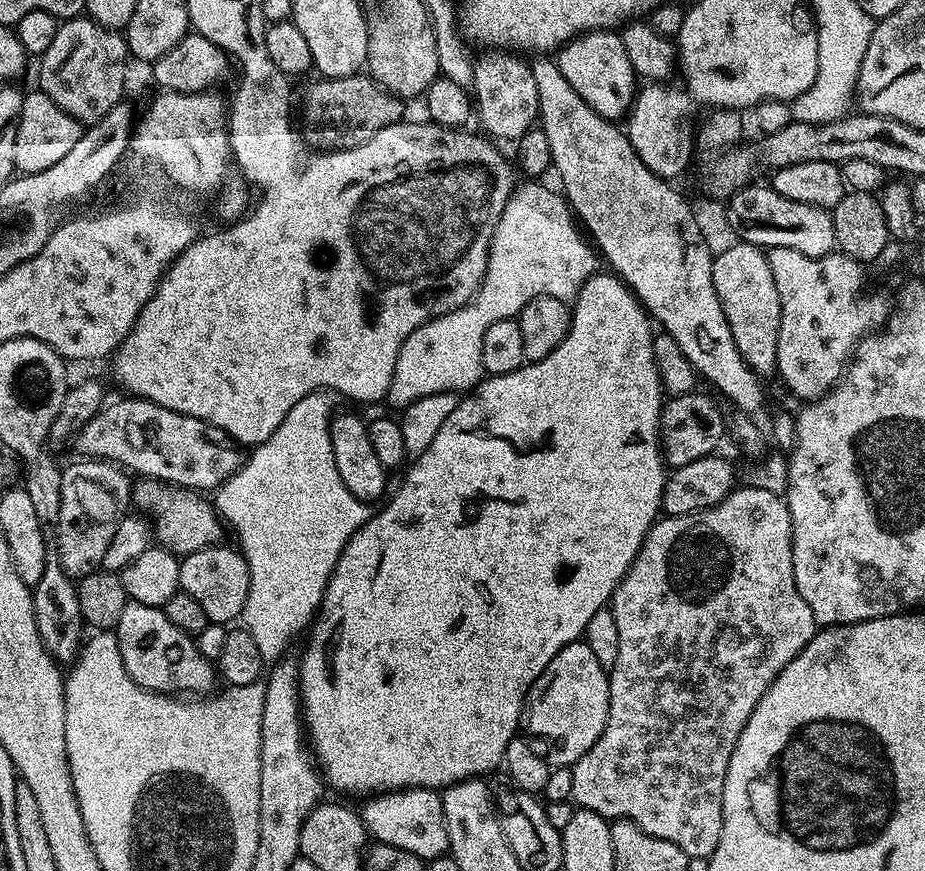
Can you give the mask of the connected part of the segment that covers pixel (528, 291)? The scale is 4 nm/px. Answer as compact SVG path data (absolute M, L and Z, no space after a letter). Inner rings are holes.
M544 182L524 183L528 184L522 185L521 188L519 185L513 191L512 197L502 210L502 218L498 218L498 226L488 247L486 274L476 293L458 310L442 314L427 324L418 326L418 330L414 330L414 334L410 334L406 342L402 342L402 350L398 350L394 374L386 397L387 403L392 403L398 410L405 410L412 403L428 395L443 392L464 394L475 388L485 375L482 366L482 337L485 336L486 330L490 330L490 326L494 326L494 322L519 317L521 310L530 302L534 302L534 298L549 296L565 302L575 301L576 295L584 288L584 283L597 275L597 253L586 239L567 200L555 187L552 189L540 184Z

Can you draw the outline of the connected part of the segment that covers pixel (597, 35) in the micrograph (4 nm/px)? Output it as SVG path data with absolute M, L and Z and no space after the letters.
M619 31L585 32L559 49L555 62L566 82L578 90L582 102L602 118L620 122L631 112L638 91L638 77L634 66L630 66L630 58L626 58L626 46L622 46Z

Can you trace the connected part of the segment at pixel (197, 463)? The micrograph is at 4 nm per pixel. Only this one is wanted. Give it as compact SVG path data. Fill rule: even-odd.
M124 398L105 403L100 413L86 422L76 433L74 445L84 458L107 460L121 469L130 468L139 477L159 480L162 484L174 484L189 490L215 490L225 484L239 470L242 463L242 448L234 438L230 438L218 426L208 424L186 414L178 414L169 408L158 406L149 400Z

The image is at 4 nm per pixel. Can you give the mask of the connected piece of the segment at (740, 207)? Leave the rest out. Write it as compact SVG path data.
M753 182L748 187L738 190L728 197L728 224L737 241L754 244L765 250L786 246L798 250L810 258L826 256L836 248L832 213L827 208L810 206L806 202L794 202L767 183Z

